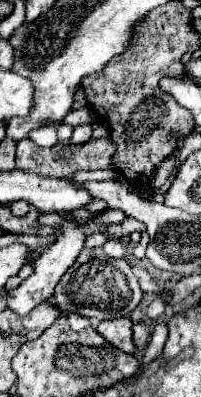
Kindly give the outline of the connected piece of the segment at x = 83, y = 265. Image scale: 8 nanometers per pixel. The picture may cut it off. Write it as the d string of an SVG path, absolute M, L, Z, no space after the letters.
M83 248L73 268L69 268L63 274L63 280L55 286L55 292L49 302L59 306L61 312L77 312L87 318L97 318L99 324L101 320L109 318L131 316L131 312L141 302L141 294L143 292L137 284L137 278L125 260L113 262L103 254L101 248Z

